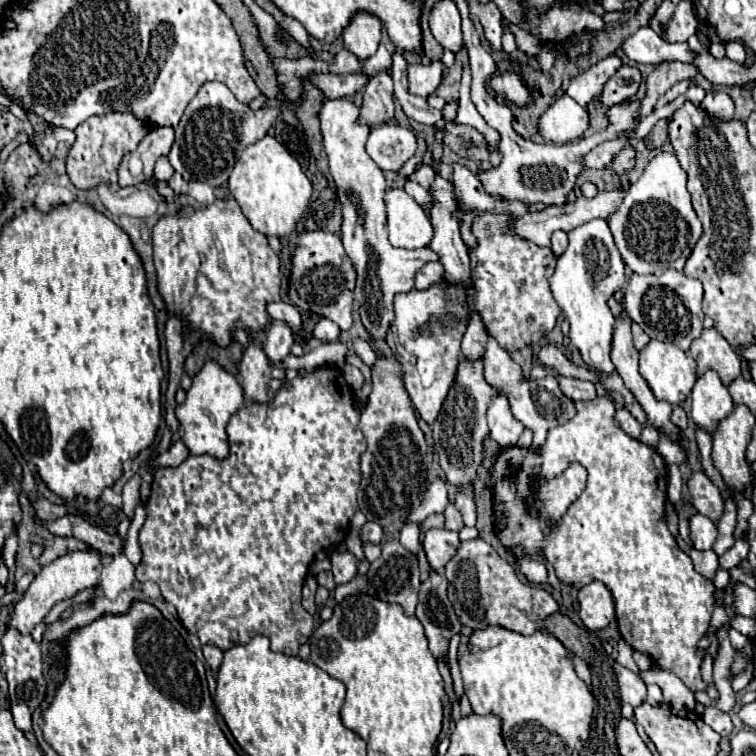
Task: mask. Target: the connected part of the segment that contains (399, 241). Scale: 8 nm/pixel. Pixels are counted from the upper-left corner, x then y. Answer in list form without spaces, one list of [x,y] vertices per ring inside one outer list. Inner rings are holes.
[[[387,190],[387,226],[391,244],[399,248],[425,248],[433,238],[433,226],[425,210],[403,190]]]

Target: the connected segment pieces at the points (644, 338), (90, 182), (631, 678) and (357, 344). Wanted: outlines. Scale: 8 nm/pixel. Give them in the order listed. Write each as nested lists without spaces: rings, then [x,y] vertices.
[[[635,322],[631,324],[631,330],[633,330],[633,344],[635,344],[637,350],[641,350],[641,348],[649,342],[649,336],[647,336],[647,334],[641,330],[641,326],[635,324]]]
[[[105,114],[103,118],[89,118],[77,130],[77,140],[67,158],[67,174],[77,188],[95,188],[99,184],[109,184],[115,176],[123,154],[135,150],[135,146],[145,138],[147,126],[131,114]]]
[[[615,664],[615,674],[617,674],[621,698],[625,702],[629,702],[633,708],[641,706],[647,698],[647,688],[645,688],[645,682],[639,678],[639,674],[631,672],[629,668],[625,668],[621,664]]]
[[[353,338],[353,350],[355,350],[355,354],[357,354],[367,366],[371,366],[371,358],[375,358],[375,352],[373,352],[371,346],[367,344],[367,340]]]

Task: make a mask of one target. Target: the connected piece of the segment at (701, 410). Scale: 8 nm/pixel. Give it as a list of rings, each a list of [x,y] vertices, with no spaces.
[[[707,370],[693,386],[691,392],[693,410],[691,418],[697,428],[713,434],[723,418],[727,418],[733,410],[733,400],[727,392],[727,386],[719,380],[713,370]]]

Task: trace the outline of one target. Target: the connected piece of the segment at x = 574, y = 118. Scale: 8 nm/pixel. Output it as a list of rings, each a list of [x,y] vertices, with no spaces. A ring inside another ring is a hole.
[[[563,94],[545,108],[537,126],[545,140],[565,144],[583,136],[589,126],[589,112],[573,98]]]

